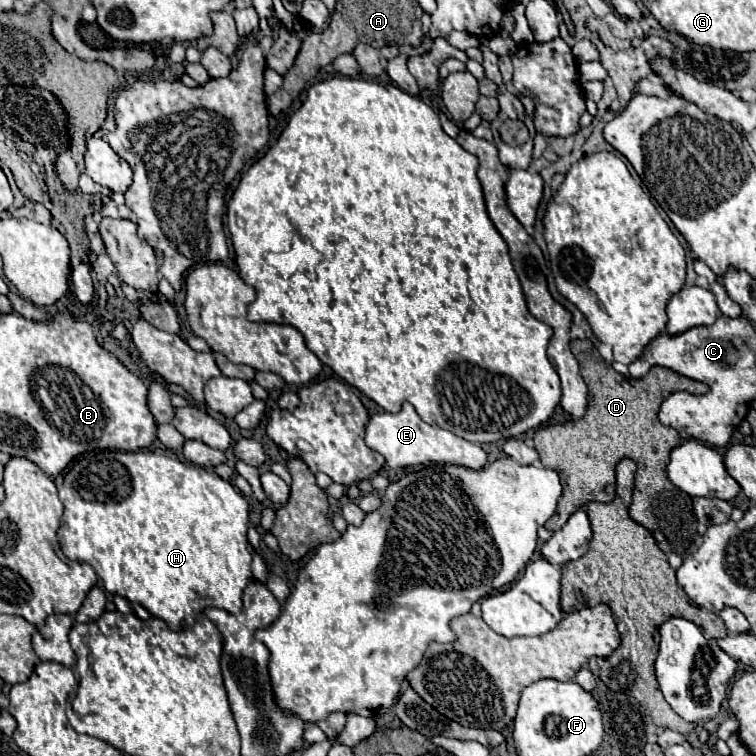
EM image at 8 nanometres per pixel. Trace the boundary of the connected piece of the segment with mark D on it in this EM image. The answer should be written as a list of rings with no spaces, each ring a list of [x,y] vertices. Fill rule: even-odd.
[[[583,339],[571,341],[571,351],[579,361],[581,375],[589,389],[589,405],[581,419],[567,421],[563,425],[551,425],[537,429],[533,435],[535,449],[541,457],[541,465],[553,471],[559,471],[563,483],[563,495],[559,497],[555,514],[545,523],[547,531],[559,531],[573,509],[571,505],[587,505],[589,501],[609,503],[615,499],[615,465],[619,459],[633,459],[637,463],[637,477],[633,489],[633,503],[629,515],[639,525],[647,527],[659,549],[669,553],[689,553],[697,541],[697,517],[693,513],[691,497],[677,489],[665,473],[669,463],[669,453],[681,443],[681,437],[675,429],[661,425],[657,419],[659,407],[675,391],[691,391],[700,395],[709,391],[705,383],[693,381],[689,377],[677,375],[665,367],[653,367],[641,379],[629,379],[601,359],[597,347]],[[601,473],[601,477],[599,477]]]

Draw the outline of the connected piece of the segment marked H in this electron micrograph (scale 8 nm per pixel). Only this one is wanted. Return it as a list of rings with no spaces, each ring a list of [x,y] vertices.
[[[93,451],[93,453],[79,457],[71,465],[71,469],[65,475],[63,487],[59,491],[59,499],[65,505],[65,513],[61,517],[61,527],[59,527],[59,539],[61,539],[63,553],[73,561],[91,565],[111,595],[127,597],[131,603],[143,605],[153,617],[163,619],[167,623],[167,627],[171,627],[173,631],[189,629],[193,625],[193,617],[207,607],[219,607],[233,615],[237,615],[243,609],[241,593],[243,593],[245,585],[251,581],[251,555],[247,551],[247,523],[249,523],[247,501],[243,499],[243,495],[237,489],[233,489],[231,483],[223,481],[215,471],[207,471],[207,469],[191,465],[191,463],[181,463],[177,459],[157,455],[153,451],[137,451],[137,453]]]

